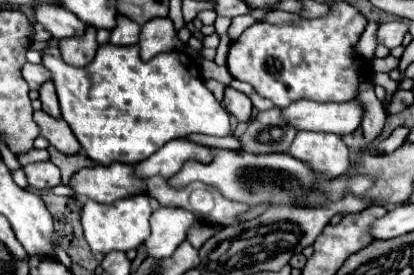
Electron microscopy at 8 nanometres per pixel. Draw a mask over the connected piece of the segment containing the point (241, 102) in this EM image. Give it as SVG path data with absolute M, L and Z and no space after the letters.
M226 88L224 90L224 106L226 110L238 120L238 122L248 122L250 120L250 114L252 114L252 102L246 94L234 90L234 88Z

